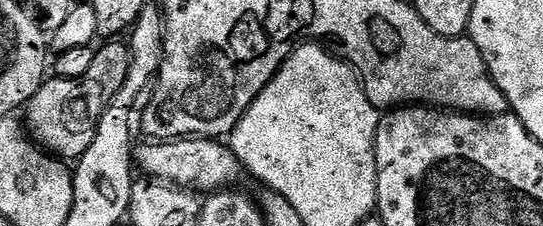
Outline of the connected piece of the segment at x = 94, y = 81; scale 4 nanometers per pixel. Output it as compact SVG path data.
M125 45L106 46L102 51L97 51L96 68L90 71L89 81L85 84L78 80L63 80L57 76L43 81L42 87L38 89L36 96L32 96L24 110L24 122L30 137L47 154L59 160L81 158L84 152L88 152L96 136L102 113L116 96L120 84L124 84L129 63Z

